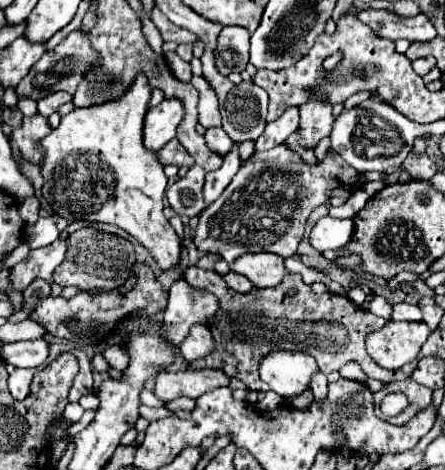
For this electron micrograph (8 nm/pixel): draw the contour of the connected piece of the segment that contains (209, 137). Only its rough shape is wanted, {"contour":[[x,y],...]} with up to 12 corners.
{"contour":[[222,127],[208,129],[208,149],[224,157],[232,149]]}

